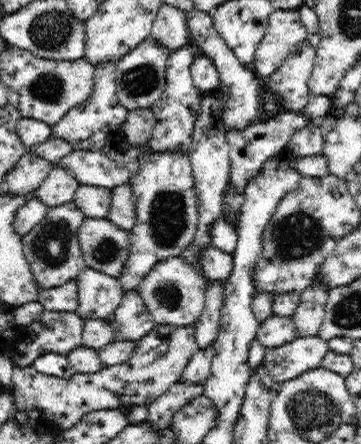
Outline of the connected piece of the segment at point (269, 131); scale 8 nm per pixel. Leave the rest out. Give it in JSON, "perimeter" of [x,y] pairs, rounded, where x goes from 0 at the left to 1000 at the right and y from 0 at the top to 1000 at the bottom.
{"perimeter":[[[770,255],[740,273],[723,273],[684,284],[676,293],[643,295],[634,293],[626,300],[632,324],[637,331],[637,392],[634,405],[654,432],[673,437],[676,423],[681,423],[681,405],[720,387],[731,360],[742,360],[751,351],[759,351],[765,342],[787,338],[801,322],[806,306],[834,288],[867,279],[867,266],[853,266],[837,255]]]}

